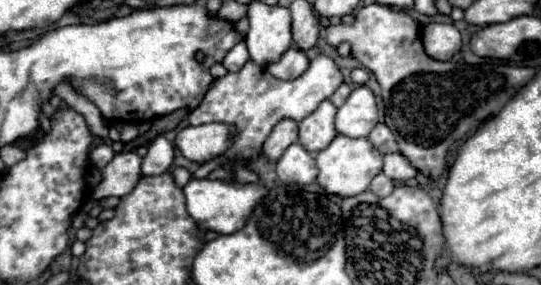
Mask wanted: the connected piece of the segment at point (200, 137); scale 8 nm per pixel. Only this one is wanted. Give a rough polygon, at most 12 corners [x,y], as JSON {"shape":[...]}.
{"shape":[[187,126],[175,146],[191,162],[221,156],[233,126]]}

